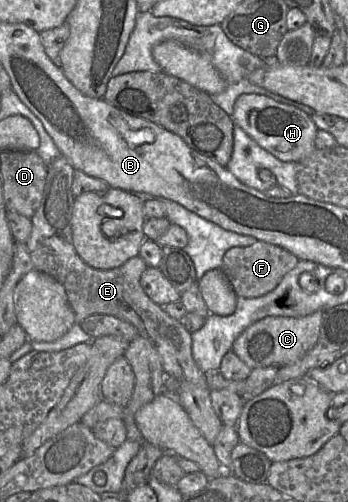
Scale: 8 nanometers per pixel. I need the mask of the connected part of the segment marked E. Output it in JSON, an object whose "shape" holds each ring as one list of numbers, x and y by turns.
{"shape":[[60,155,46,168,43,196,31,217,32,230,25,242,34,270,52,276,64,286,76,323,91,315,106,314,132,324,140,335,149,339,159,353,167,375,166,393,180,402,194,425,212,445,223,424,212,406,205,372,194,361,191,333,179,320,154,303,141,287,141,276,148,265,139,255,112,269,96,269,83,261,73,244,74,167,65,156]]}

